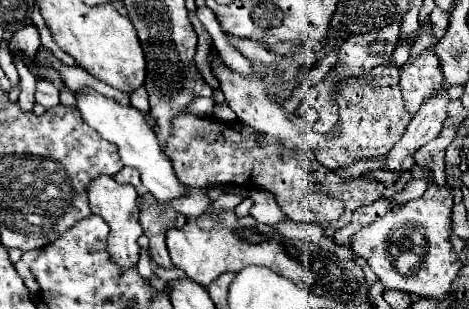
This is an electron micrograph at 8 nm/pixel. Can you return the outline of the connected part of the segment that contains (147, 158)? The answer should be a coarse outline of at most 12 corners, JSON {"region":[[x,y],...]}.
{"region":[[81,88],[83,120],[163,202],[189,194],[143,112]]}

